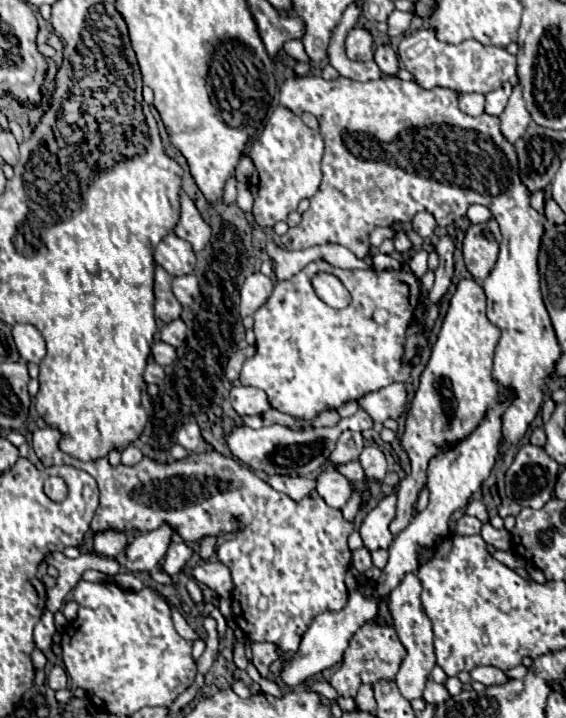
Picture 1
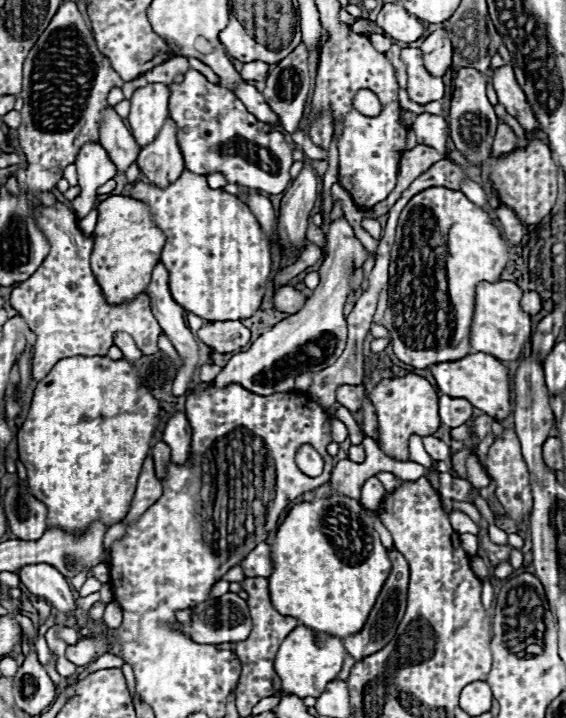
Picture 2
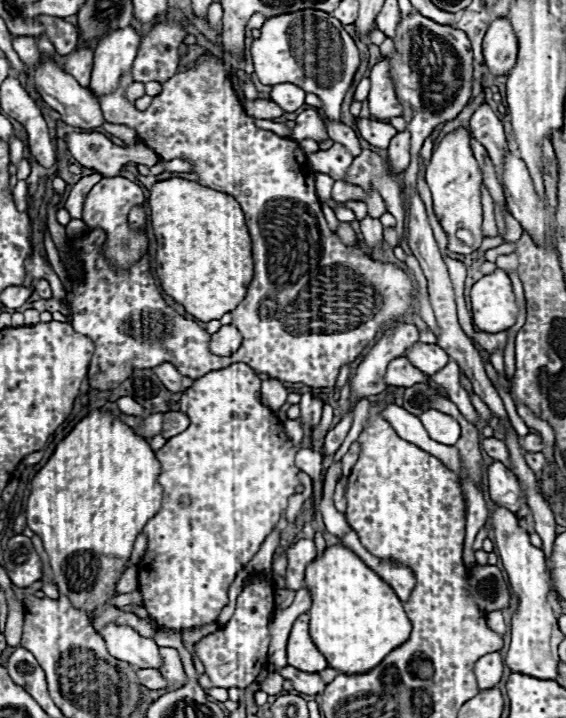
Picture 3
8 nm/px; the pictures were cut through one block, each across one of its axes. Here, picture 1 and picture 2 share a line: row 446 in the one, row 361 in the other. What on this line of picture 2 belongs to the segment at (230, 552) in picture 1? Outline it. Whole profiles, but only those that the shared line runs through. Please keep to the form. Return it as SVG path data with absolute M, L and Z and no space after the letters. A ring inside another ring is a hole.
M56 202L54 206L36 206L32 216L50 242L50 254L44 258L40 270L12 290L10 306L26 318L30 330L38 336L32 360L34 380L42 380L62 358L106 356L108 348L114 346L116 332L130 334L146 356L156 354L162 328L150 312L150 298L138 294L134 300L124 304L106 302L90 268L94 238L80 230L76 214L66 204Z

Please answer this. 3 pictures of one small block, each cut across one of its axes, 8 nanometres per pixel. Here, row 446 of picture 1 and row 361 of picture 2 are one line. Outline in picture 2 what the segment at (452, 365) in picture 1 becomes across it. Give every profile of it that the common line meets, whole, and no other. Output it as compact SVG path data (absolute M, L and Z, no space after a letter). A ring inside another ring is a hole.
M444 186L428 188L416 194L400 214L390 262L390 308L384 314L384 326L390 330L394 354L414 366L428 368L440 362L460 360L470 352L470 322L474 312L474 290L482 280L496 282L508 262L508 246L488 214L472 204L462 192Z

